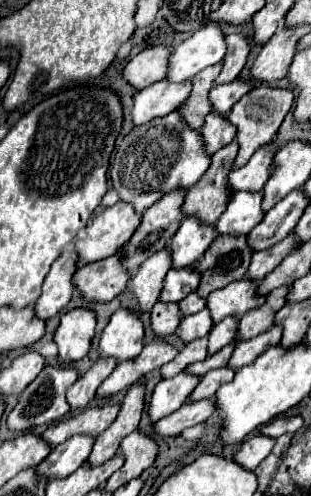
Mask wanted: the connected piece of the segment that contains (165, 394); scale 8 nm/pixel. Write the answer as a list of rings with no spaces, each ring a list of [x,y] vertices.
[[[179,372],[179,376],[169,380],[163,378],[155,386],[151,396],[151,406],[149,406],[151,422],[157,422],[163,416],[169,416],[177,408],[181,408],[197,384],[199,384],[199,378],[191,376],[189,372]]]

